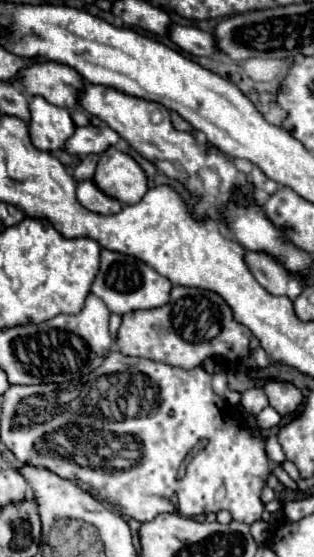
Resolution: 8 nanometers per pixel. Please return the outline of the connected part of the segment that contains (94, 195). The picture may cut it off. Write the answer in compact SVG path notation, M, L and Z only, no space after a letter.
M83 180L77 184L77 200L83 208L97 212L97 214L113 214L121 210L121 204L107 196L93 180Z

